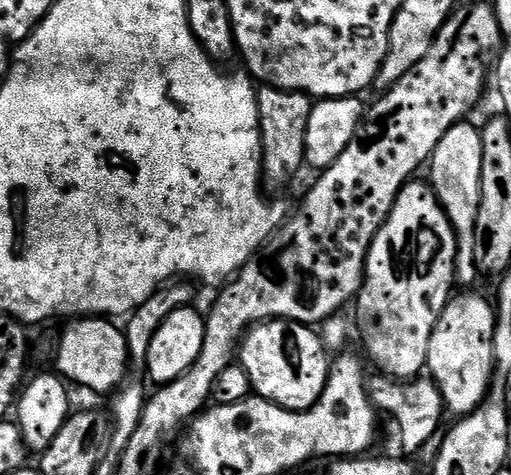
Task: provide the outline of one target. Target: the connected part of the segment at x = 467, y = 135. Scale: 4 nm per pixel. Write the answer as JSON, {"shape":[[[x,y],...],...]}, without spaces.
{"shape":[[[463,120],[451,127],[442,142],[435,147],[428,163],[428,182],[455,230],[456,278],[457,283],[464,285],[464,288],[471,287],[480,278],[474,253],[477,218],[481,210],[482,138],[480,128],[469,122]]]}

